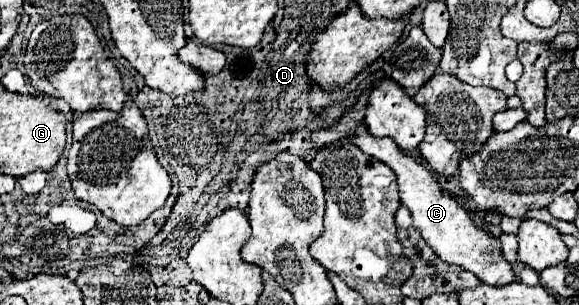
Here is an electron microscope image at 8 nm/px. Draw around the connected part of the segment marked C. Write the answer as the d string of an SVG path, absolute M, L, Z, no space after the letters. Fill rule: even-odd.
M366 125L358 127L354 139L356 139L356 145L366 155L370 155L370 157L386 163L396 173L396 177L398 177L398 189L400 189L400 203L410 209L416 229L420 229L424 241L432 247L432 251L442 261L446 261L450 265L458 265L458 267L474 273L486 285L508 285L508 283L514 281L512 267L510 267L508 261L504 261L504 255L502 255L502 249L500 249L500 241L494 235L478 229L472 223L472 219L466 213L466 209L460 207L450 197L450 193L446 193L438 185L438 181L432 177L430 171L426 171L420 163L416 163L406 153L402 153L398 149L398 145L390 137L384 137L384 139L372 137L368 133Z

